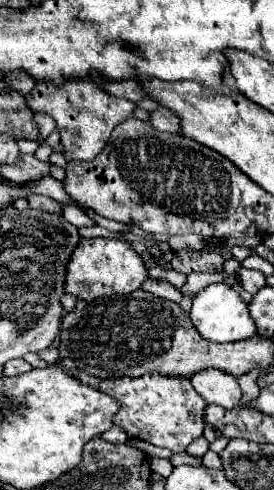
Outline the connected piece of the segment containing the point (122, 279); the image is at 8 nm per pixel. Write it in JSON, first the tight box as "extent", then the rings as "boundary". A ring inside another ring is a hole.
{"extent":[66,238,148,300],"boundary":[[[82,238],[68,264],[66,292],[74,294],[78,300],[94,300],[112,294],[130,294],[138,290],[148,278],[148,268],[142,256],[134,252],[128,242],[112,238]]]}

